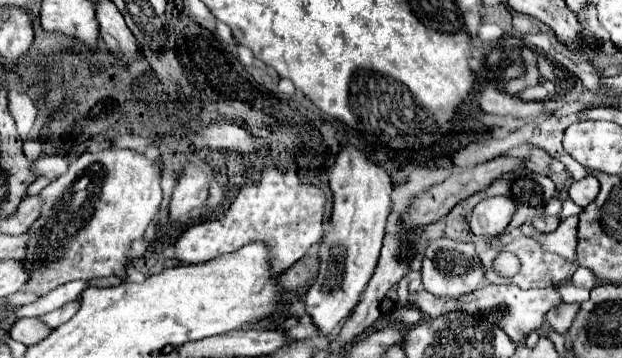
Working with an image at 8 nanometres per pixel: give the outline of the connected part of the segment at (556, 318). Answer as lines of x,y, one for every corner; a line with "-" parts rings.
562,303
562,305
556,305
554,309
550,309
550,313
546,315
546,321
548,325
558,331
558,333
566,333
574,321
574,315
578,313
580,305
578,303

